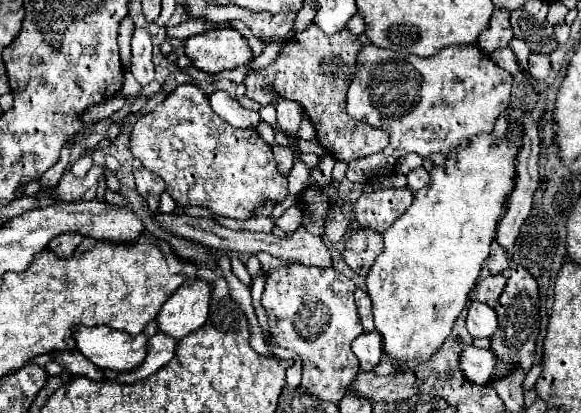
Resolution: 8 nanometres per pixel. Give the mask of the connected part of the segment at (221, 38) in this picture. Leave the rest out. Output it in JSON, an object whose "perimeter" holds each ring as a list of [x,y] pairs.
{"perimeter":[[[218,29],[218,31],[192,35],[184,43],[184,53],[192,61],[192,67],[196,67],[204,73],[220,73],[220,71],[236,69],[240,65],[246,65],[252,59],[252,51],[250,51],[248,43],[236,29]]]}

